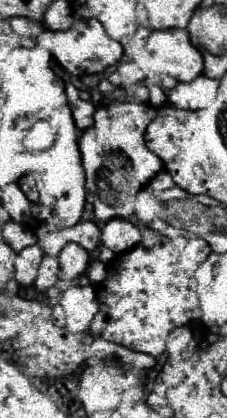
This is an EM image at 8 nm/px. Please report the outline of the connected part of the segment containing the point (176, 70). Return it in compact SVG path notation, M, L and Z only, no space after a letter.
M187 29L151 31L139 59L147 69L171 75L177 81L191 81L203 73L203 57L191 45Z

